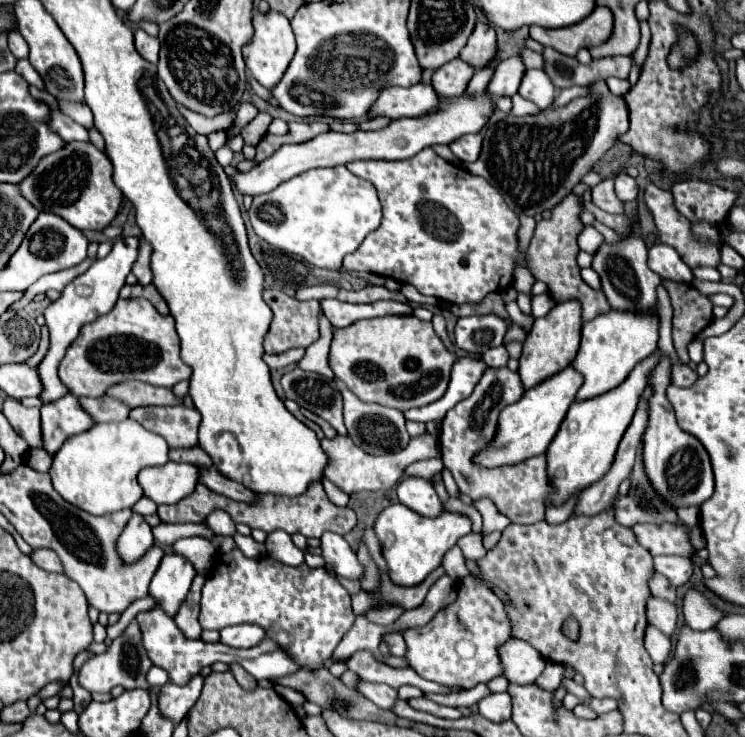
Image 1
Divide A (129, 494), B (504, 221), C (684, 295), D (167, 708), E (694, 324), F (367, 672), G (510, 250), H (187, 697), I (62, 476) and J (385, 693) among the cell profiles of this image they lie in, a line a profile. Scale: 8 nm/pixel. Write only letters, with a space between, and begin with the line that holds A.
A I
B G
C E
D H
F
J

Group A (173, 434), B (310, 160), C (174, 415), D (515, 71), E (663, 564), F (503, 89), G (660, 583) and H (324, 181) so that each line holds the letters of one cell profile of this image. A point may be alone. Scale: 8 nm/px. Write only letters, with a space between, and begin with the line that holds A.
A C
B
D F
E
G
H

